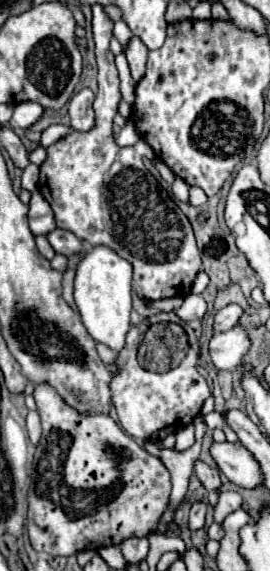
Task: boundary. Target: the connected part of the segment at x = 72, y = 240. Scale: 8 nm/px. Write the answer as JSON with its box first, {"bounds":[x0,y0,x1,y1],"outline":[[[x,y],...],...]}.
{"bounds":[47,229,83,257],"outline":[[[55,229],[47,235],[51,247],[55,249],[55,253],[61,253],[65,257],[69,255],[75,255],[75,253],[81,253],[83,251],[83,243],[81,239],[77,239],[71,231],[65,231],[65,229]]]}

